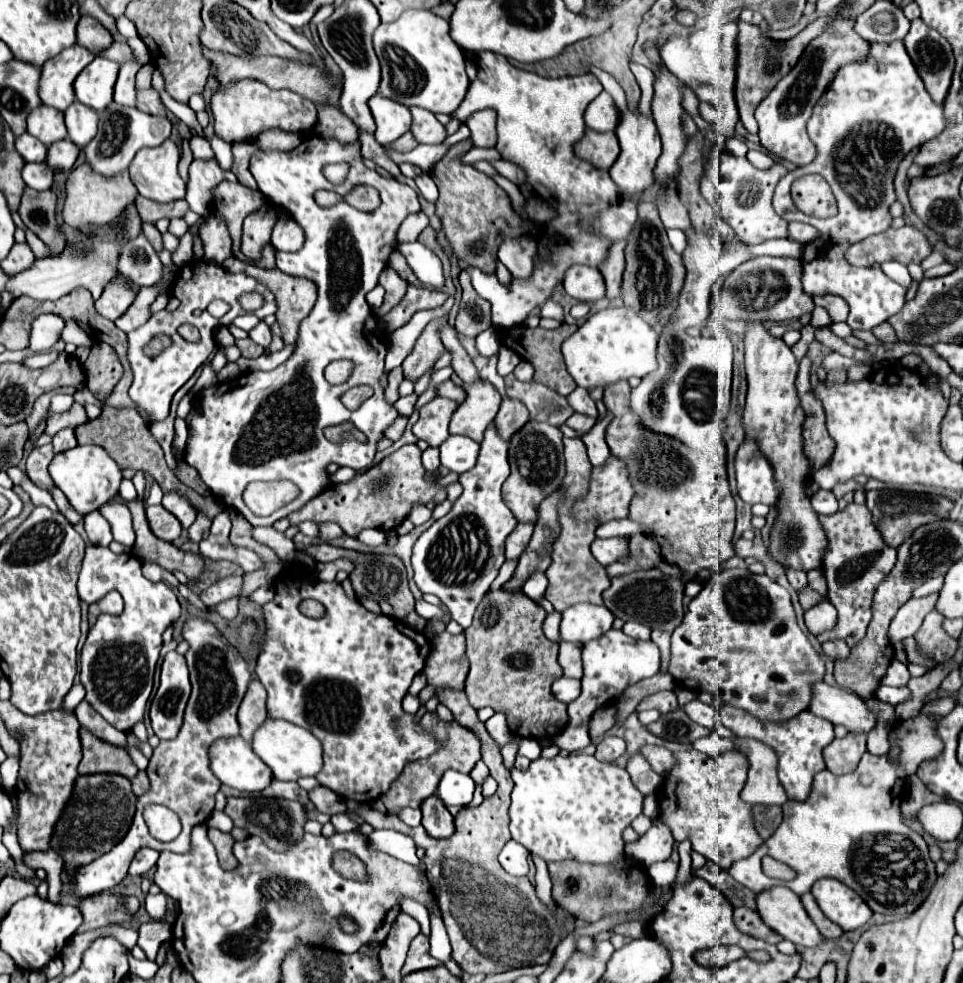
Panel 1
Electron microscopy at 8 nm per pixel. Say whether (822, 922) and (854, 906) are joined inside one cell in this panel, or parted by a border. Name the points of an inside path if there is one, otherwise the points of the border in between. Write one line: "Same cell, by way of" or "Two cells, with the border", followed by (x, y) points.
Two cells, with the border (810, 893), (815, 897), (823, 914), (829, 920), (835, 922), (835, 924), (841, 926), (844, 931)

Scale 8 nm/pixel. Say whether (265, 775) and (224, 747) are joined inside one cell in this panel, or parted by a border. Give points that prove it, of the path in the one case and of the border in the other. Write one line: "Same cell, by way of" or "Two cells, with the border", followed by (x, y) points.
Same cell, by way of (260, 780), (234, 760)

